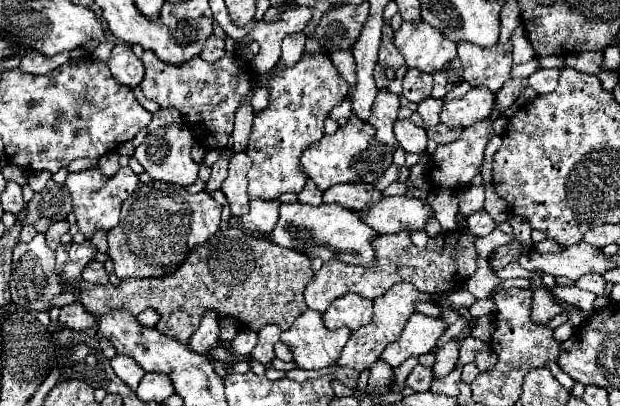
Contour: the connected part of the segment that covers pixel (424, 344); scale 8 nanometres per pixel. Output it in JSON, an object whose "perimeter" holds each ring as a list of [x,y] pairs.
{"perimeter":[[[412,313],[402,335],[388,343],[382,359],[392,367],[398,367],[408,357],[418,357],[430,353],[436,339],[446,331],[446,321],[442,317],[428,317],[420,313]]]}

